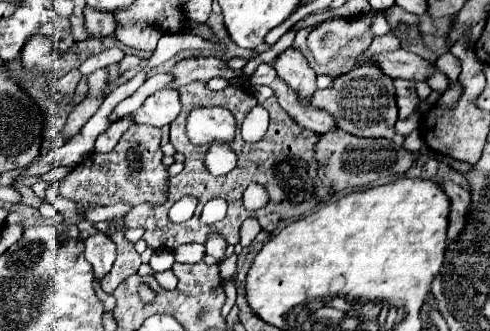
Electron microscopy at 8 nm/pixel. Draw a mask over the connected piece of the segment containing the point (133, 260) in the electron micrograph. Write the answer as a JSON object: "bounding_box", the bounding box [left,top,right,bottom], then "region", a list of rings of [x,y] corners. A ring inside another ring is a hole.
{"bounding_box":[101,218,141,293],"region":[[[124,218],[113,220],[116,231],[114,233],[107,233],[107,237],[117,245],[117,263],[113,265],[109,277],[105,277],[105,281],[101,281],[101,289],[105,293],[113,293],[117,289],[117,285],[121,281],[125,281],[129,275],[137,273],[139,265],[141,265],[141,257],[139,253],[135,251],[133,243],[125,239],[125,227]]]}

